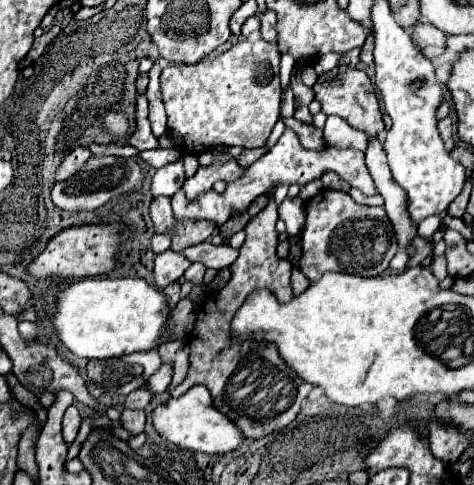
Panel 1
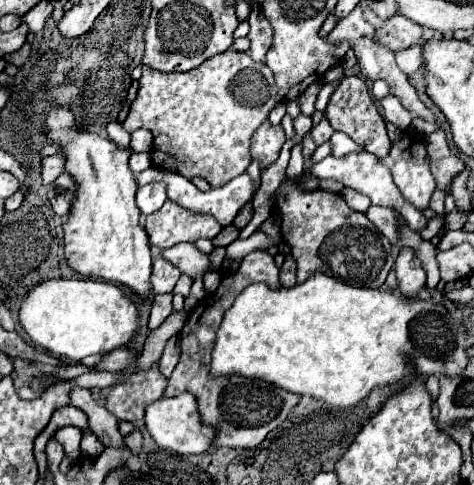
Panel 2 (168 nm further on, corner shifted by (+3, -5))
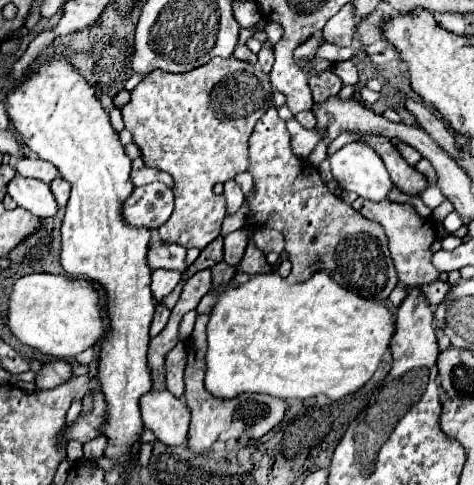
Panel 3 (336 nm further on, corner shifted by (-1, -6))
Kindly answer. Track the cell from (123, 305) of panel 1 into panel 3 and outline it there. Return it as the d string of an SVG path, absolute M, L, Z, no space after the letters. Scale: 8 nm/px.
M26 274L18 278L8 298L6 324L22 344L60 360L72 360L76 354L92 348L106 332L94 286L82 278L56 274Z

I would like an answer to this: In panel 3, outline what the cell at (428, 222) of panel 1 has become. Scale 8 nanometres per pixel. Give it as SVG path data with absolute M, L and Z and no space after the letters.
M352 142L330 156L330 168L336 182L366 200L386 200L394 186L382 158L366 144Z

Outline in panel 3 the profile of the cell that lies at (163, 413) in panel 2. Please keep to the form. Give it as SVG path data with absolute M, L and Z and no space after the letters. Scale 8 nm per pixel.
M150 390L140 398L142 420L166 446L182 446L188 436L190 410L168 390Z

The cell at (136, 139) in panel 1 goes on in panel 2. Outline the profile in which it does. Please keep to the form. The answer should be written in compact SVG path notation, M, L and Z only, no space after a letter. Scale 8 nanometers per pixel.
M110 123L108 125L108 137L112 139L112 141L116 141L116 145L124 145L124 147L128 147L128 151L132 151L130 149L130 133L122 127L122 123Z

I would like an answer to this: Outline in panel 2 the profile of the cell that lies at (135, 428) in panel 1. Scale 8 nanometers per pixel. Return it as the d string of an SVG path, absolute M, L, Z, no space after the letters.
M136 427L130 435L124 437L124 445L132 451L132 455L138 455L140 453L140 447L142 447L142 435L140 435L140 429Z

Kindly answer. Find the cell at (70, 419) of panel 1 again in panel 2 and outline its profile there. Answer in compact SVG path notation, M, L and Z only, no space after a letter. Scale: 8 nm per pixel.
M62 427L60 431L56 431L54 437L62 443L66 455L70 455L72 459L80 457L80 437L82 437L82 431L78 427Z

